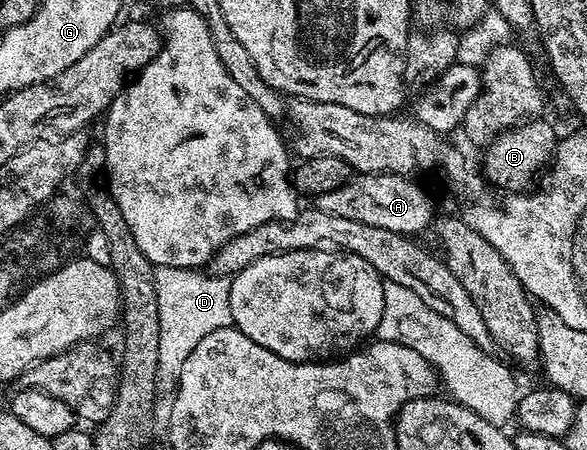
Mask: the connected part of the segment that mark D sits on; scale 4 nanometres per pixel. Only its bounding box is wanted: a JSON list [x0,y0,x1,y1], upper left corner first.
[154,266,233,393]

